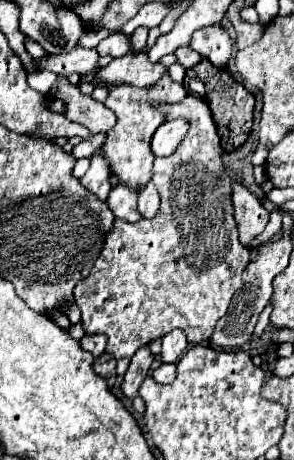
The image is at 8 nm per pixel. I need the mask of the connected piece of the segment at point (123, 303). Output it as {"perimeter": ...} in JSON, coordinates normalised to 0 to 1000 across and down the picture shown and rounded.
{"perimeter":[[[636,204],[595,226],[527,226],[561,261],[629,257],[643,287],[602,326],[568,343],[527,343],[520,396],[548,426],[548,452],[527,474],[439,487],[391,478],[384,504],[357,522],[344,557],[289,609],[255,622],[255,661],[276,674],[276,704],[289,726],[364,730],[357,765],[391,778],[446,778],[480,752],[554,735],[595,713],[636,726],[650,748],[711,739],[731,700],[772,678],[793,639],[827,617],[827,591],[847,574],[847,543],[813,530],[806,483],[793,470],[786,383],[765,374],[759,322],[697,217]]]}

